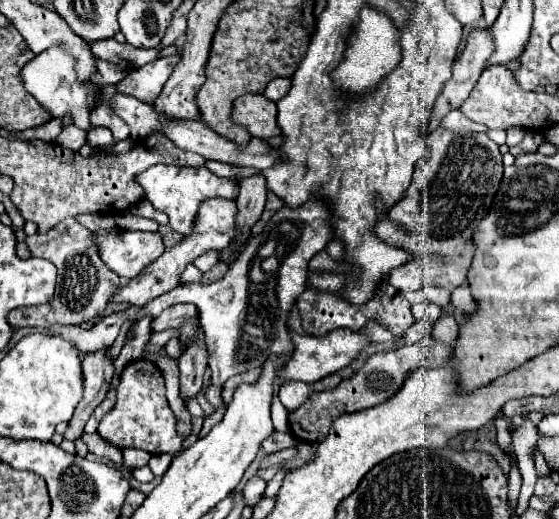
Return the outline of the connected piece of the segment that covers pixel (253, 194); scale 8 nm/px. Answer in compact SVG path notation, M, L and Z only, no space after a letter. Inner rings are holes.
M260 173L240 181L240 195L236 203L238 203L238 227L242 229L242 235L236 243L232 243L234 251L246 241L246 237L250 235L250 227L260 219L266 205L266 193L268 193L266 179L262 179Z

